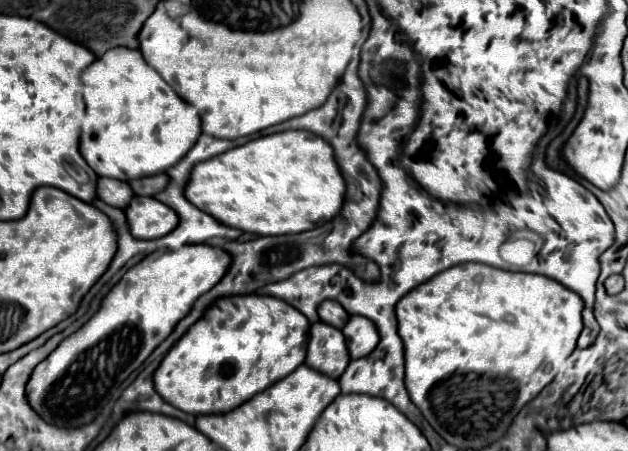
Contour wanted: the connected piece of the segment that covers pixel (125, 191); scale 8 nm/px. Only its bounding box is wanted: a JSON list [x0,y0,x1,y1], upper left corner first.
[98,177,134,209]

